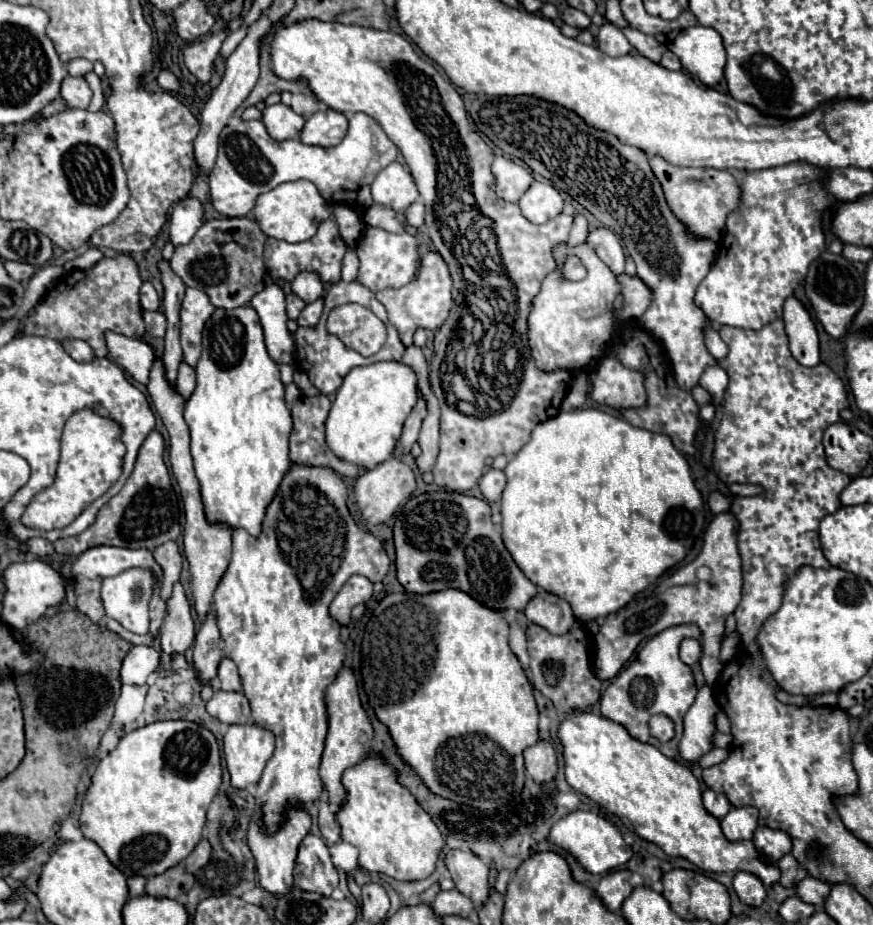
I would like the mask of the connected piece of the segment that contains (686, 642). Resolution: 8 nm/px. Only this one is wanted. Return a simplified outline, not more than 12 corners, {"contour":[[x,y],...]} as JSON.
{"contour":[[683,639],[679,651],[687,665],[697,663],[701,645],[697,639]]}

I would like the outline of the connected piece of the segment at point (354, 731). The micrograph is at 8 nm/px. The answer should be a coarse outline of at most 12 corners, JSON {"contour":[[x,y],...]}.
{"contour":[[341,669],[325,689],[329,715],[319,773],[333,809],[341,775],[371,751],[373,727],[357,677]]}

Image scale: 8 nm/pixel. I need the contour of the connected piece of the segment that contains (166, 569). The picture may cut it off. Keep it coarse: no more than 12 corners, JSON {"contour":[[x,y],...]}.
{"contour":[[175,541],[153,551],[163,569],[161,599],[171,597],[181,577],[183,557]]}

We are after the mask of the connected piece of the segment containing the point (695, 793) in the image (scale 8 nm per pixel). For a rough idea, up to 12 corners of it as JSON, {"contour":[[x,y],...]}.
{"contour":[[593,713],[559,727],[567,783],[707,873],[779,867],[727,843],[695,775]]}

